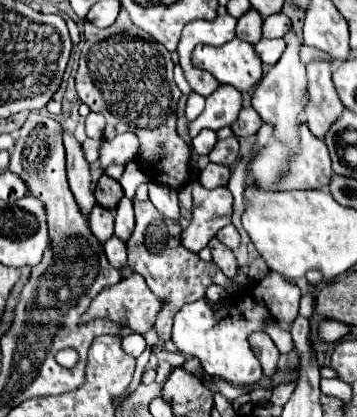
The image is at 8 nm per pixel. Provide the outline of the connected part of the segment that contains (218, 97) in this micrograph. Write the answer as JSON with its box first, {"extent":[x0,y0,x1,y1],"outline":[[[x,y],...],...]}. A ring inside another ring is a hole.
{"extent":[189,84,243,138],"outline":[[[221,84],[207,98],[205,110],[197,116],[197,120],[189,124],[189,136],[195,138],[205,128],[217,132],[223,126],[231,126],[241,112],[241,104],[243,104],[241,92],[229,84]]]}

